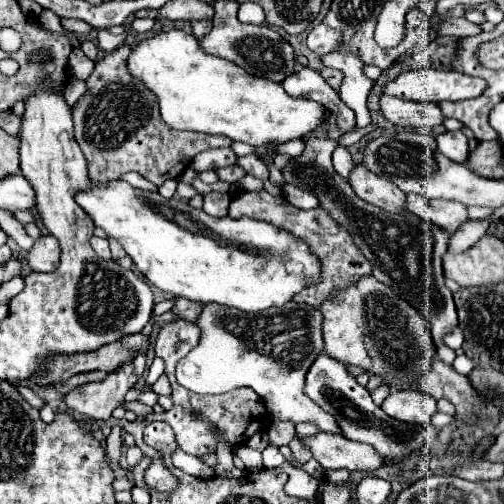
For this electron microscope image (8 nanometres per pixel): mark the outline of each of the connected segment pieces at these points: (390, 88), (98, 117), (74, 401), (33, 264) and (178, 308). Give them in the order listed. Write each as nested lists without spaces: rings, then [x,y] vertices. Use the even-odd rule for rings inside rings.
[[[409,70],[383,86],[383,94],[417,102],[467,100],[479,96],[487,84],[481,78],[453,70]]]
[[[121,46],[113,54],[105,54],[87,78],[87,94],[73,106],[75,140],[87,158],[93,180],[117,180],[125,172],[135,170],[161,186],[165,180],[179,178],[195,154],[233,144],[227,136],[181,132],[163,124],[155,96],[127,72],[125,60],[129,52],[131,46]]]
[[[125,364],[123,368],[111,372],[101,382],[81,384],[69,394],[65,394],[65,404],[69,410],[79,412],[91,420],[109,420],[111,412],[123,404],[127,390],[135,384],[133,364]]]
[[[41,234],[25,254],[25,264],[37,272],[53,272],[59,264],[59,244],[53,236]]]
[[[175,298],[175,306],[171,308],[171,312],[173,312],[177,318],[193,320],[195,314],[201,312],[201,304],[195,304],[195,302],[191,302],[191,300],[183,300],[183,298]]]

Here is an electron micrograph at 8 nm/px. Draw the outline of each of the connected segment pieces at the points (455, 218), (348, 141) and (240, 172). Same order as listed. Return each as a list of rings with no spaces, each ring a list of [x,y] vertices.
[[[407,194],[407,210],[451,234],[467,220],[467,208],[463,204],[451,200],[427,200],[421,194]]]
[[[372,124],[367,126],[367,128],[356,128],[355,130],[353,130],[353,132],[349,132],[341,136],[338,142],[339,144],[343,144],[343,146],[348,148],[351,145],[358,142],[361,139],[361,137],[363,137],[364,135],[374,130],[377,130],[378,128],[379,127],[377,125],[372,125]]]
[[[237,164],[229,167],[219,168],[216,170],[219,180],[228,182],[230,184],[238,182],[246,172]]]

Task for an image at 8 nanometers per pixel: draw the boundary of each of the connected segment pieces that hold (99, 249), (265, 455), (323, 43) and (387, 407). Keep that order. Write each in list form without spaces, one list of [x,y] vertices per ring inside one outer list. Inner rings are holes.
[[[91,238],[91,248],[97,252],[97,256],[101,256],[103,260],[111,260],[111,252],[109,252],[109,242],[107,238]]]
[[[269,445],[262,451],[262,459],[264,467],[271,469],[279,467],[286,459],[275,446]]]
[[[317,24],[307,34],[307,46],[315,54],[329,54],[339,46],[341,34],[325,24]]]
[[[395,390],[383,400],[383,412],[391,418],[427,426],[437,410],[437,402],[423,390]]]

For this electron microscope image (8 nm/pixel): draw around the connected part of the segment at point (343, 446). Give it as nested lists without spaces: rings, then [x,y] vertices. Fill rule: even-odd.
[[[319,432],[315,436],[301,438],[301,442],[313,452],[313,458],[325,470],[333,470],[333,468],[347,468],[351,472],[377,470],[379,466],[385,464],[383,458],[379,458],[369,444],[351,442],[341,434],[335,436],[331,432]]]

